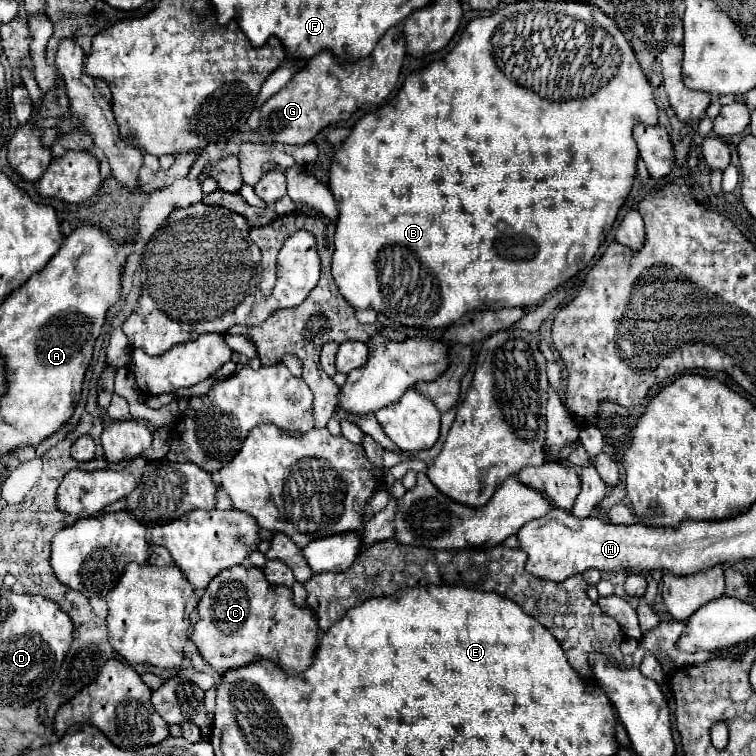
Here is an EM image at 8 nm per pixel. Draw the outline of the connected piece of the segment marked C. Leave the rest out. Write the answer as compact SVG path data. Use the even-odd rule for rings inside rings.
M233 566L223 570L205 588L197 612L201 620L195 622L191 640L203 660L219 674L243 668L261 658L275 662L287 674L299 674L313 660L319 636L315 614L295 606L287 586L271 586L263 578L261 568Z

